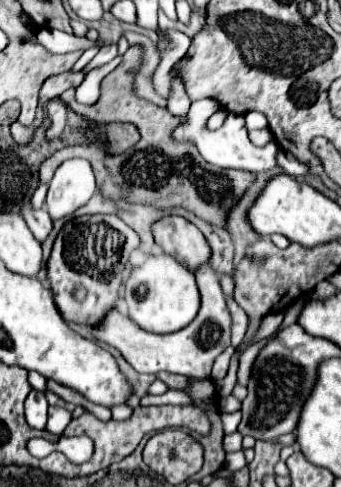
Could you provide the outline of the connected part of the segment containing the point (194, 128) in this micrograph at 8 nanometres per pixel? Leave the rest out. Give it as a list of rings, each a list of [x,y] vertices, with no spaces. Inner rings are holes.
[[[195,101],[187,113],[187,119],[183,123],[179,123],[173,129],[173,139],[179,143],[193,143],[201,157],[217,167],[225,167],[225,169],[243,169],[249,173],[261,173],[261,171],[275,171],[277,167],[277,153],[279,147],[275,141],[271,141],[265,147],[255,147],[249,141],[248,130],[245,129],[245,119],[241,115],[227,115],[223,127],[219,129],[209,129],[207,127],[207,119],[213,115],[213,105],[207,105],[205,101]]]

